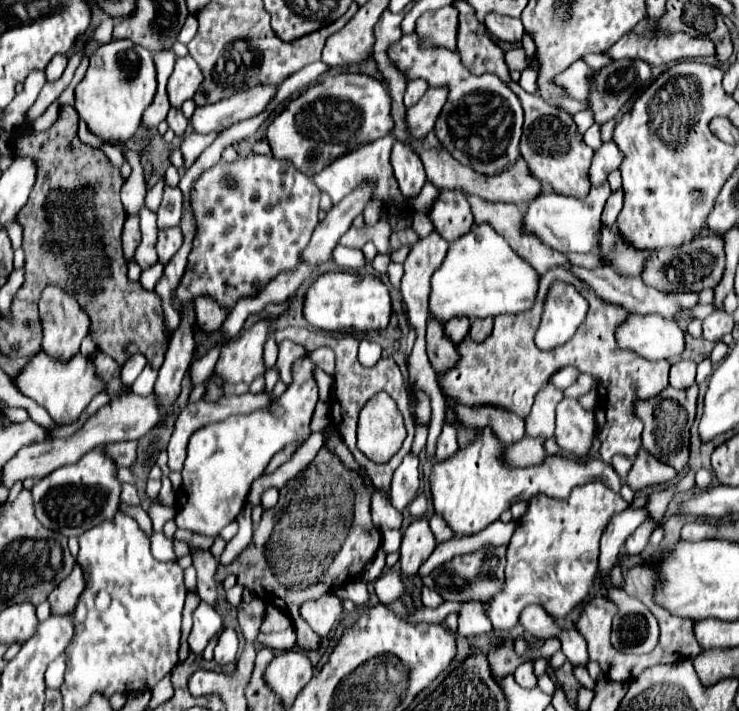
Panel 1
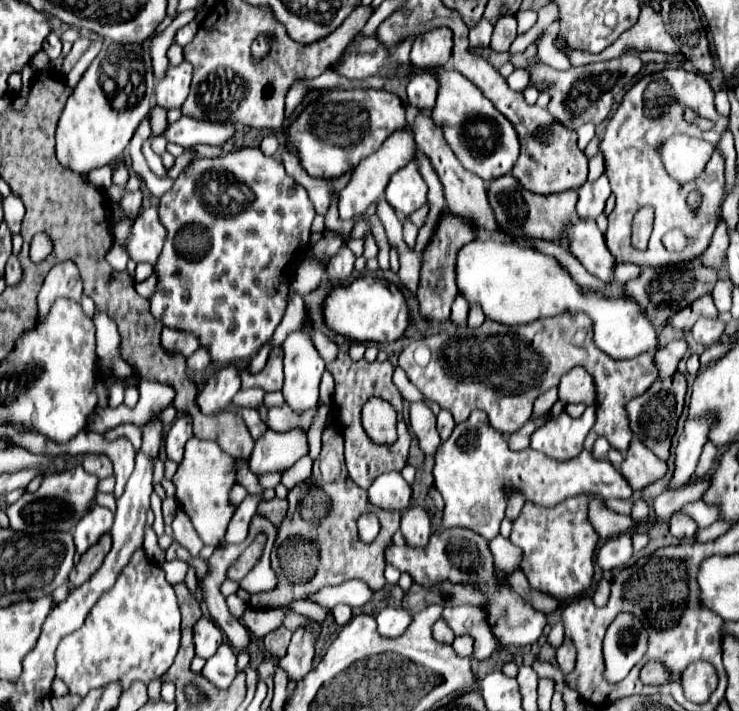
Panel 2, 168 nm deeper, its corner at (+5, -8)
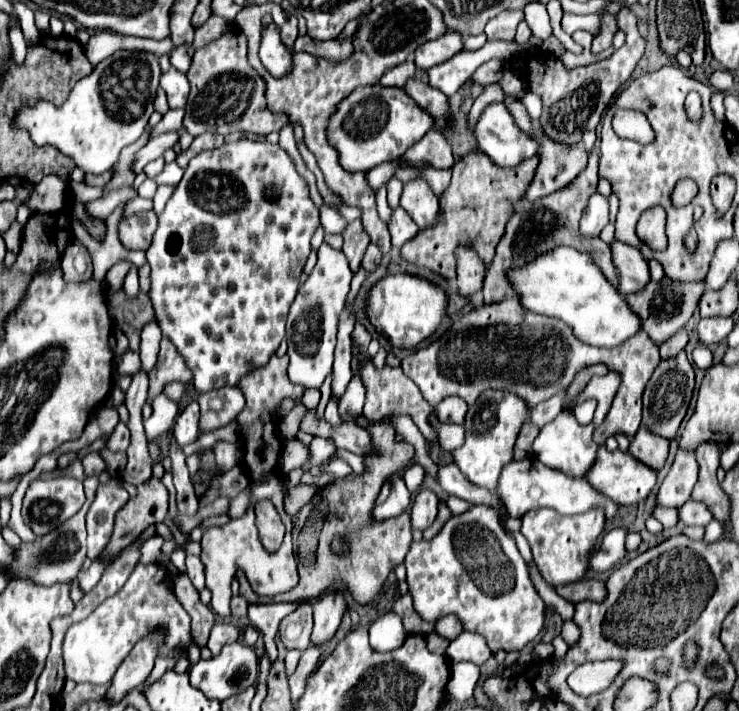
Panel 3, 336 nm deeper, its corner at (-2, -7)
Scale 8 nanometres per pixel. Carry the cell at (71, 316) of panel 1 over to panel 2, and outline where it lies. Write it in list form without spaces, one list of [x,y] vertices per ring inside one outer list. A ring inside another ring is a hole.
[[[72,261],[54,265],[46,275],[46,281],[38,295],[38,315],[44,317],[44,313],[50,311],[58,297],[68,297],[74,301],[80,301],[82,297],[82,279],[78,267]]]

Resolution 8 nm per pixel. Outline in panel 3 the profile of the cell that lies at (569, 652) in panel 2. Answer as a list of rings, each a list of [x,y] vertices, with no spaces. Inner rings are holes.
[[[565,622],[561,636],[563,636],[563,640],[565,640],[569,646],[575,646],[575,644],[579,642],[581,632],[579,632],[579,628],[577,628],[573,622]]]

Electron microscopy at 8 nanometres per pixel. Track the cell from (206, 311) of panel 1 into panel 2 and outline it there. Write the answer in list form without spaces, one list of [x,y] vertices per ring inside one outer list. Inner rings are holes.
[[[162,329],[160,343],[168,353],[178,353],[184,357],[190,357],[200,347],[196,337],[190,337],[186,333],[176,333],[174,329]]]

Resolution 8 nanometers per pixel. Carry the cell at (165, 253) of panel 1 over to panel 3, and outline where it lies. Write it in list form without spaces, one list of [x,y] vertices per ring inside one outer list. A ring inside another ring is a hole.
[[[135,212],[119,222],[119,240],[127,250],[147,250],[157,228],[157,212]]]

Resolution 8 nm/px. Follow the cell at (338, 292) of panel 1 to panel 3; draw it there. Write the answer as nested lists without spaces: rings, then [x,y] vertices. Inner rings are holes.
[[[411,274],[385,276],[367,294],[369,322],[379,334],[387,336],[391,346],[395,348],[413,348],[421,340],[429,338],[445,318],[445,310],[447,310],[445,292],[439,286],[429,284],[427,280]]]

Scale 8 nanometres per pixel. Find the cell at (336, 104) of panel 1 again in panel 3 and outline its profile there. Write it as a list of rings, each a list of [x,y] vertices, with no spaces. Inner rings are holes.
[[[379,84],[359,86],[331,114],[327,140],[339,152],[339,164],[347,172],[369,172],[371,168],[401,158],[415,142],[433,128],[431,116],[421,110],[401,88],[383,88]]]

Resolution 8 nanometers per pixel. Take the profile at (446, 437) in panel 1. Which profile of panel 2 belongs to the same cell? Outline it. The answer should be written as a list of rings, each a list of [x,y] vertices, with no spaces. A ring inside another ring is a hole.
[[[442,409],[442,411],[438,413],[438,431],[440,431],[442,441],[446,441],[446,439],[450,437],[450,433],[452,433],[454,425],[456,425],[456,423],[454,423],[452,413],[450,413],[450,411],[446,411],[446,409]]]

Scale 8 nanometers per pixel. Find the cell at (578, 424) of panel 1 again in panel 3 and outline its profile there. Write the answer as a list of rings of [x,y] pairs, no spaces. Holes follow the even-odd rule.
[[[563,410],[553,422],[545,424],[539,430],[539,436],[533,442],[533,454],[537,460],[541,460],[549,468],[561,470],[573,478],[581,478],[589,470],[589,466],[593,464],[595,452],[597,452],[597,444],[591,440],[591,434],[593,434],[593,424],[581,426],[575,420],[573,412]]]

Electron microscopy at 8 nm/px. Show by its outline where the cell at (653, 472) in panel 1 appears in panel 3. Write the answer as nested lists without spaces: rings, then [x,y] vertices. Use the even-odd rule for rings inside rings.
[[[641,426],[629,446],[629,454],[635,456],[635,460],[639,460],[641,464],[655,468],[659,472],[669,454],[669,440],[649,434],[649,430]]]

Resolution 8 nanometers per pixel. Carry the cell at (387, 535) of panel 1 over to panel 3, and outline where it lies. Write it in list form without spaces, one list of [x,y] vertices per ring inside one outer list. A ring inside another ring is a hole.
[[[473,506],[459,516],[451,516],[443,530],[433,540],[413,542],[411,552],[405,558],[409,594],[415,600],[415,610],[425,620],[437,620],[445,614],[455,614],[465,630],[481,634],[487,646],[495,654],[497,650],[513,652],[523,650],[533,642],[545,624],[545,602],[529,580],[527,562],[519,554],[515,542],[503,532],[497,514],[489,506]]]

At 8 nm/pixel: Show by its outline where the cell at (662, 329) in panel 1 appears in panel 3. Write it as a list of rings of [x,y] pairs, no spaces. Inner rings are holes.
[[[553,248],[523,268],[509,268],[507,278],[523,308],[567,322],[585,344],[615,348],[641,330],[641,320],[631,312],[625,298],[605,280],[601,270],[591,262],[591,256],[575,248]]]

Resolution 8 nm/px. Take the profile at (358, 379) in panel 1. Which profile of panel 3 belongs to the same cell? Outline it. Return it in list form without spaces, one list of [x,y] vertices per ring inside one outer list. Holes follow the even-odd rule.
[[[353,356],[351,370],[353,370],[353,376],[361,378],[361,382],[363,382],[365,390],[367,390],[367,398],[365,398],[365,406],[363,406],[363,416],[369,422],[377,422],[377,418],[383,418],[387,414],[409,414],[426,441],[437,441],[435,431],[429,423],[429,417],[431,412],[434,412],[434,408],[431,408],[423,400],[417,384],[411,378],[407,378],[401,368],[393,368],[393,366],[385,364],[379,370],[379,368],[375,368],[375,364],[373,364],[373,360],[369,356]]]

